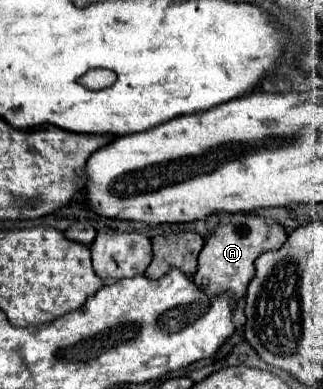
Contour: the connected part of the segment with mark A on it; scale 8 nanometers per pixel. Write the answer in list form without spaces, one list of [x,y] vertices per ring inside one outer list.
[[[233,213],[231,221],[217,225],[205,241],[205,247],[199,253],[199,265],[193,281],[199,289],[207,291],[209,295],[233,291],[235,299],[239,299],[245,295],[247,285],[255,275],[255,259],[265,251],[279,249],[285,239],[287,233],[281,223],[255,213]]]

